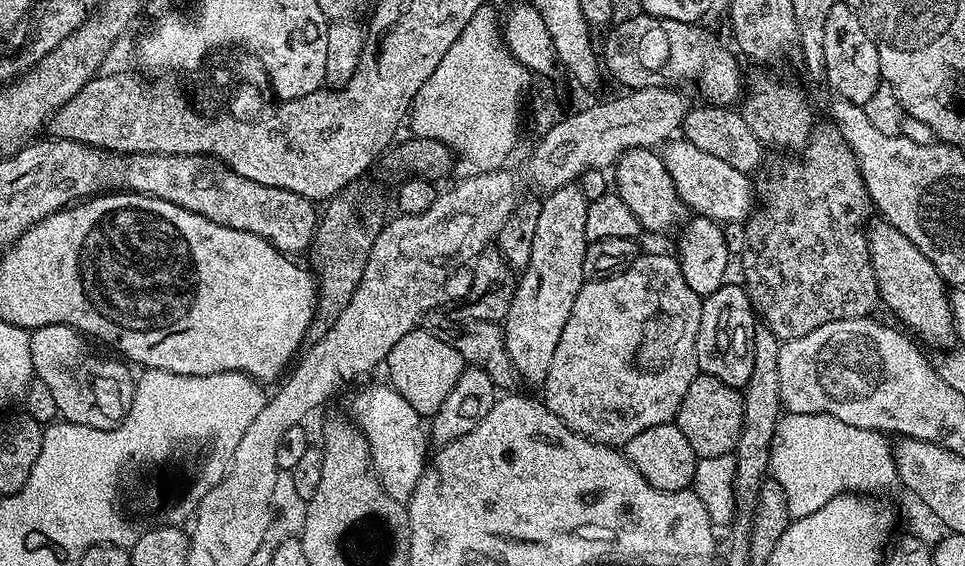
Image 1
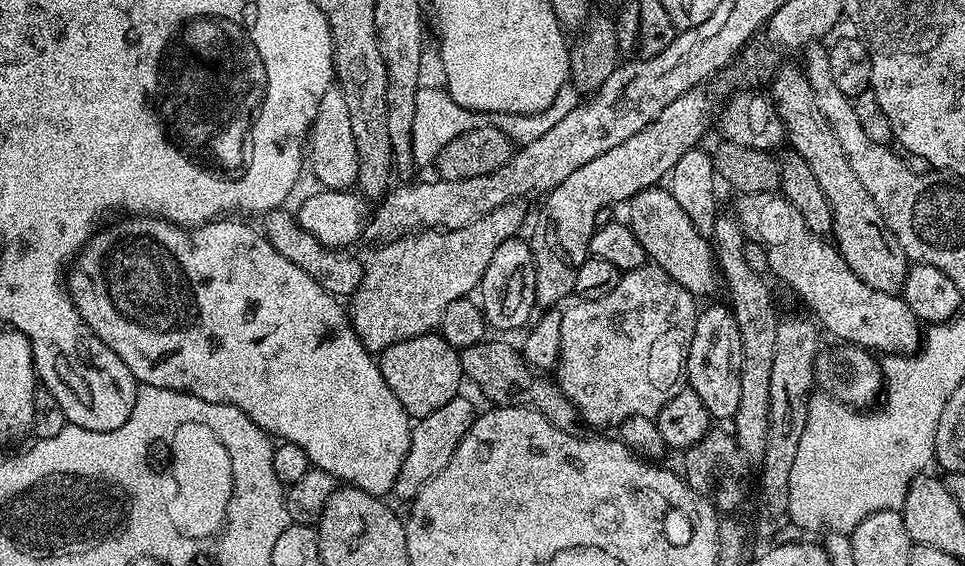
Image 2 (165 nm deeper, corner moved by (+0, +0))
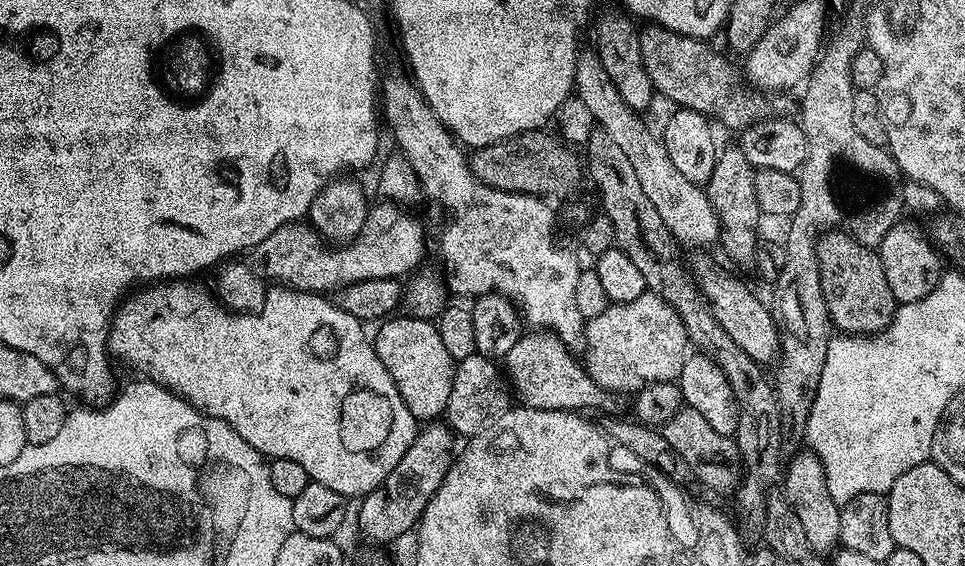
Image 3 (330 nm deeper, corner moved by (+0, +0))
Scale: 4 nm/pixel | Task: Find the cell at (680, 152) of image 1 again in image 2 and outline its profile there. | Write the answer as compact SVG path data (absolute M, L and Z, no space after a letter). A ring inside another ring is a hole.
M779 191L749 192L739 199L734 212L741 228L753 241L767 249L770 272L788 283L812 307L811 315L825 333L828 331L837 336L837 341L880 354L912 354L921 347L921 321L917 320L910 306L906 306L903 295L879 292L866 286L862 278L852 273L831 243L809 230L806 222L802 222L802 214L798 214L783 194Z

